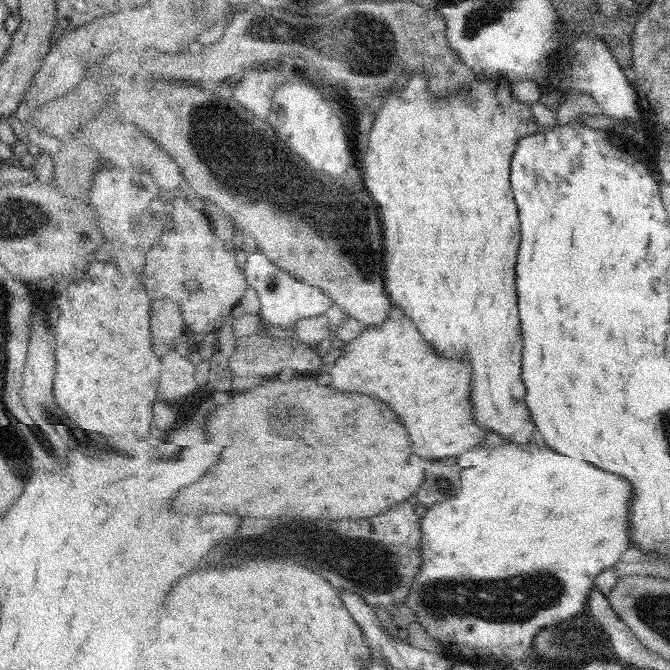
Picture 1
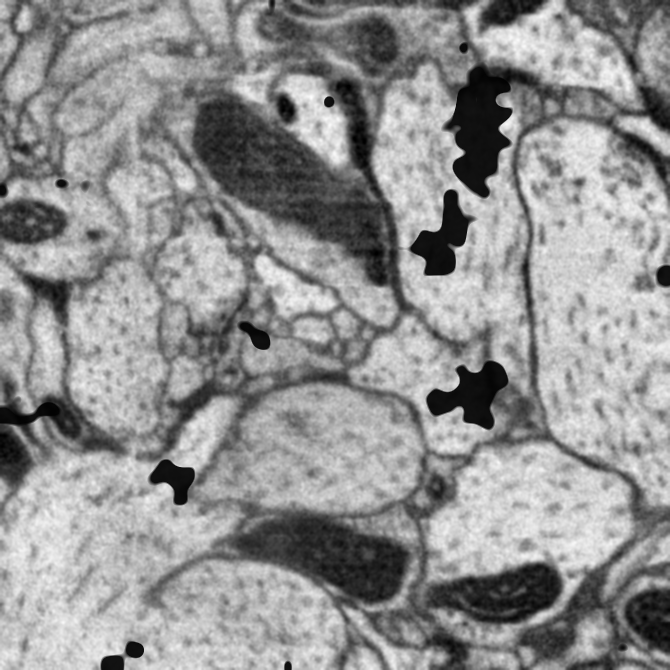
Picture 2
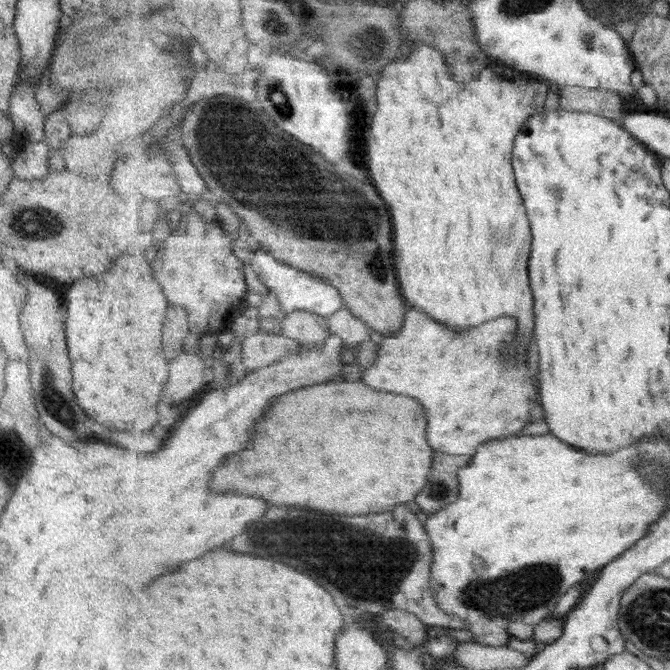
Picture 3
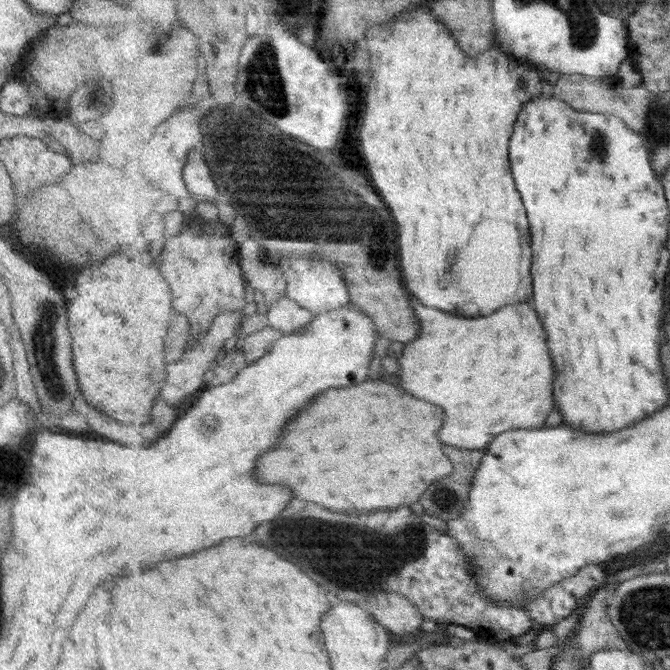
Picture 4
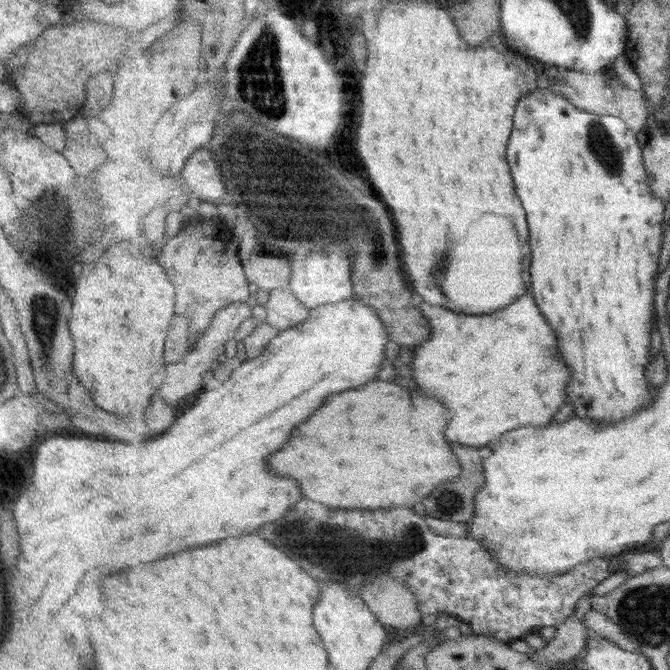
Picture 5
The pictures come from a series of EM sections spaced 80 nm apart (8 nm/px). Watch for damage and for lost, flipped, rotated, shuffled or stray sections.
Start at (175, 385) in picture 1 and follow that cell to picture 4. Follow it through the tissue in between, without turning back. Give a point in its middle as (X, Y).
(187, 377)

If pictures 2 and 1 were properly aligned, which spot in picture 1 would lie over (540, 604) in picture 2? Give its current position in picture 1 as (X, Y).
(549, 604)

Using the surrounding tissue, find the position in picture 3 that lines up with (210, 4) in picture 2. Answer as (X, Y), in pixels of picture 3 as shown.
(210, 4)

